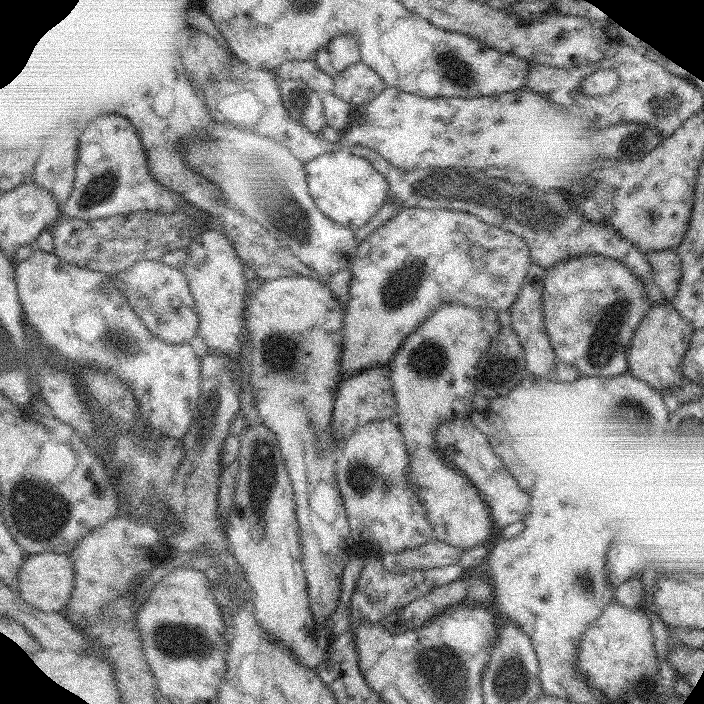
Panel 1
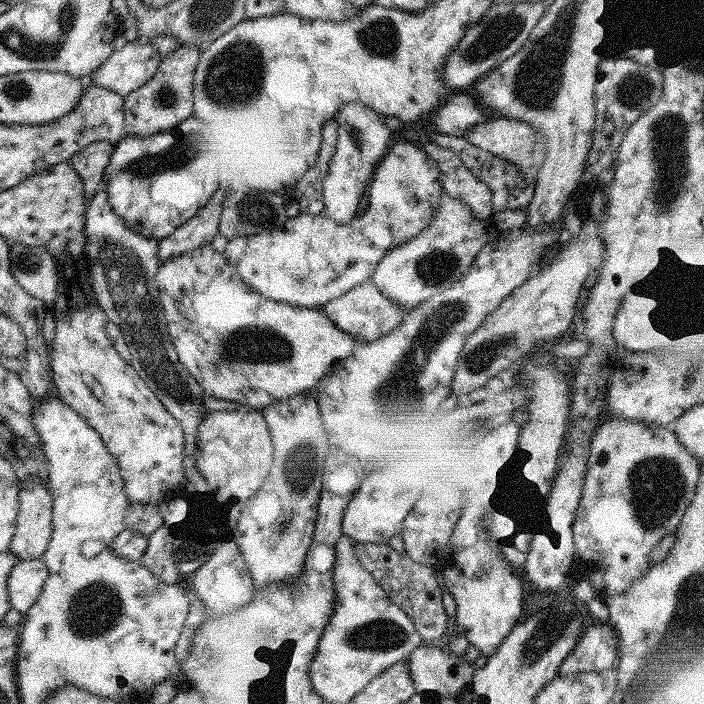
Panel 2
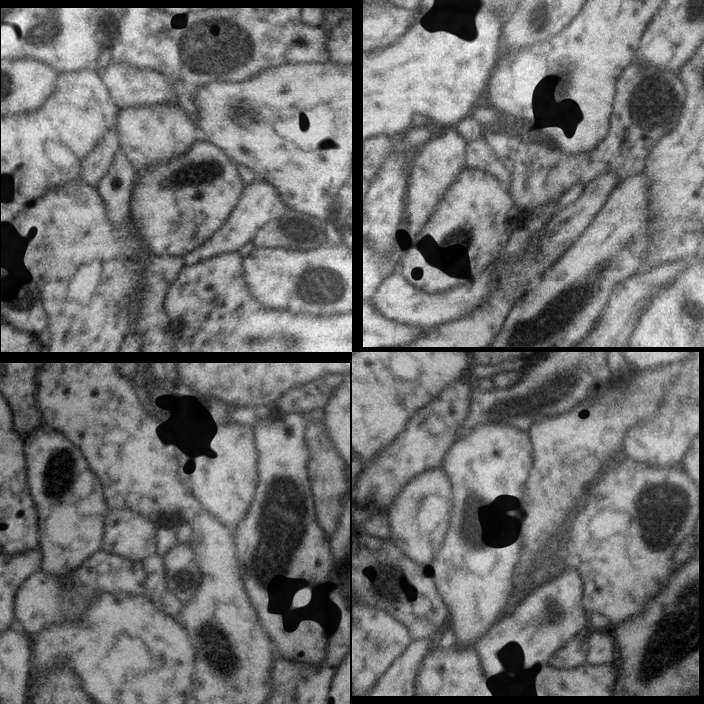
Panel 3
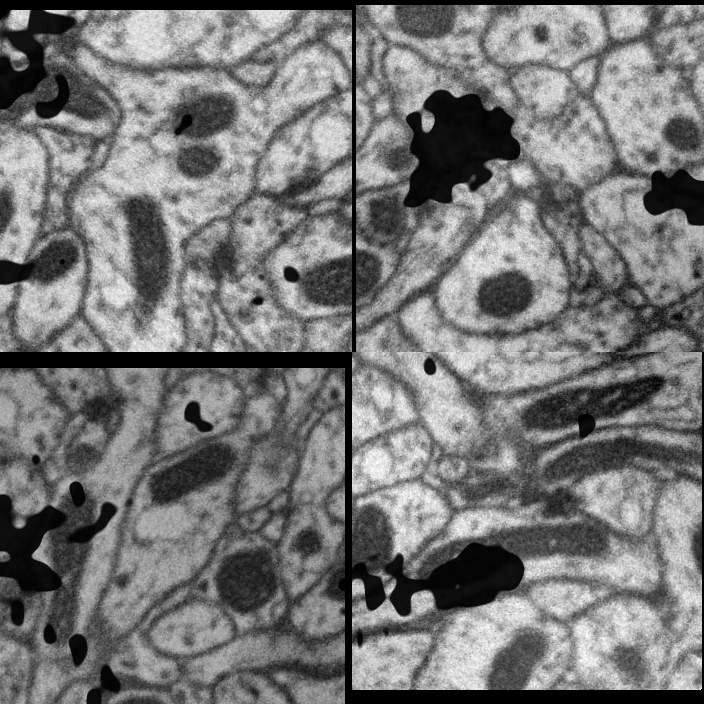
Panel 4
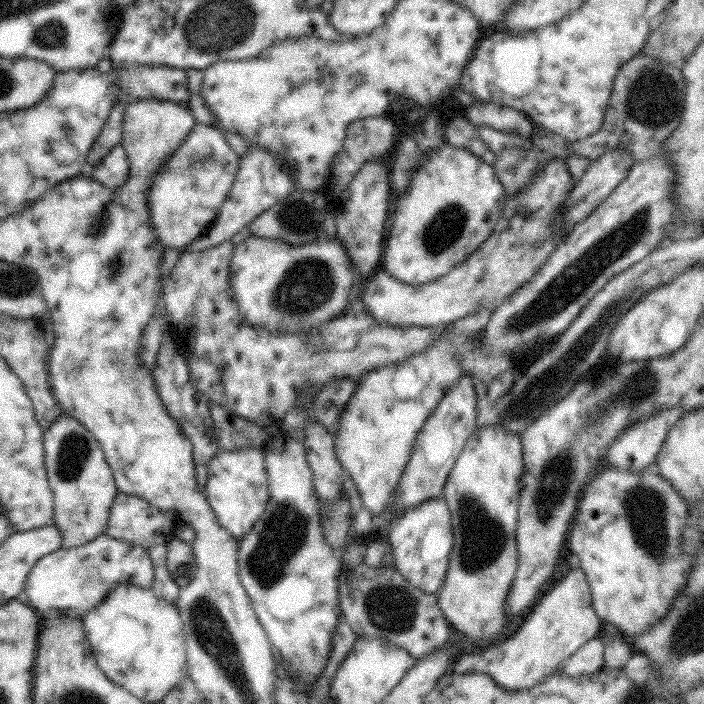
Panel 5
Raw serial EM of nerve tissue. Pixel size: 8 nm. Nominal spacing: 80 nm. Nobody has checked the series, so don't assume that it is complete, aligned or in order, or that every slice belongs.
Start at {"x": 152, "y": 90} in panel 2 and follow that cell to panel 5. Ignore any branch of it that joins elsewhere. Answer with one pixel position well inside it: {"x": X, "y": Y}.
{"x": 98, "y": 265}

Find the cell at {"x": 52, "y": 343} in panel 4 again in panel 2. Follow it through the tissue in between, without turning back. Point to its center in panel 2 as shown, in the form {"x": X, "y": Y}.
{"x": 144, "y": 518}

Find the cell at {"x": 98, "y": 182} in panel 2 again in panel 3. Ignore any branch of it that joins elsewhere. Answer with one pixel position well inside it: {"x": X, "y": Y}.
{"x": 98, "y": 162}

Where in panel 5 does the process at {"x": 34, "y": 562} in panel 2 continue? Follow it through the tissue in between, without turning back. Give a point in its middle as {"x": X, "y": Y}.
{"x": 74, "y": 579}

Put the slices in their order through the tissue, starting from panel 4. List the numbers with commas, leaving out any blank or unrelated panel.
4, 5, 3, 1, 2

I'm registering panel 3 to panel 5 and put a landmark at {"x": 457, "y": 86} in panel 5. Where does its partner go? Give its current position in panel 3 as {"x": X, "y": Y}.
{"x": 476, "y": 102}

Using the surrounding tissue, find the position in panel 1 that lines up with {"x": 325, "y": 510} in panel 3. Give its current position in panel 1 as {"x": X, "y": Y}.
{"x": 252, "y": 237}

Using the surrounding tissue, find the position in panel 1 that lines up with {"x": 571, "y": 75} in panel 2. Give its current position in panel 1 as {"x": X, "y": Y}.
{"x": 417, "y": 692}

